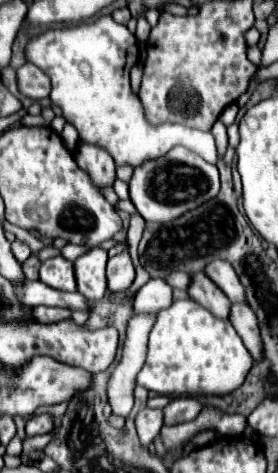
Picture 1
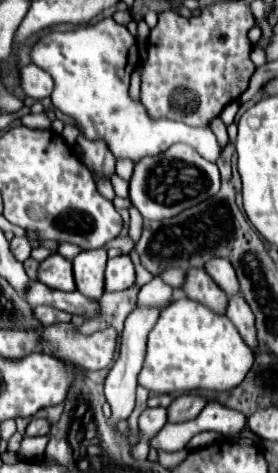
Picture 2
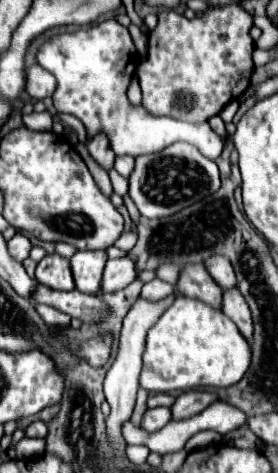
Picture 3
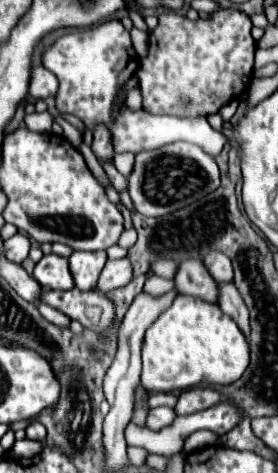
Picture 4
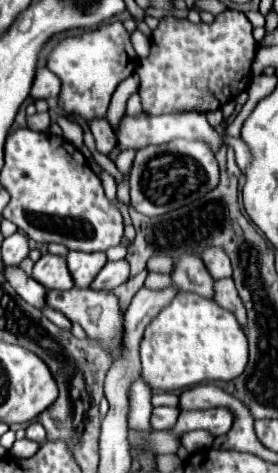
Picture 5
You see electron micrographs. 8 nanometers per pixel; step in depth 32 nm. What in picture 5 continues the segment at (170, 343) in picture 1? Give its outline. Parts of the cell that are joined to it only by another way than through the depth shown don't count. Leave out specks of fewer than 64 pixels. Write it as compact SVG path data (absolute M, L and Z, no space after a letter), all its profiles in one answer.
M180 290L144 330L140 360L144 378L152 388L178 390L216 380L234 380L248 362L248 344L244 328L240 328L232 312L212 298Z

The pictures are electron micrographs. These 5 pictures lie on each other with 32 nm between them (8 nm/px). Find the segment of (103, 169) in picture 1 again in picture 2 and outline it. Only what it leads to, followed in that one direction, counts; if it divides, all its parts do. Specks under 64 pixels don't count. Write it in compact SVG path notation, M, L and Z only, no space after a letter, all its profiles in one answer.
M80 130L78 138L77 143L82 150L84 150L82 162L84 162L88 168L94 168L96 172L110 176L110 174L114 172L116 158L114 158L114 154L108 150L106 142L104 142L104 140L87 140Z

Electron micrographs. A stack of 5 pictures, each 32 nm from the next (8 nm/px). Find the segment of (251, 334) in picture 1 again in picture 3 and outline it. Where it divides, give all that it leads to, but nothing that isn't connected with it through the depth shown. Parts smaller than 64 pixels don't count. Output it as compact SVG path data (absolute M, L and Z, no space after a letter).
M224 288L222 290L222 312L234 320L234 324L238 326L238 330L242 332L242 336L246 340L250 340L252 336L252 316L250 316L250 308L244 302L244 298L240 296L238 288Z

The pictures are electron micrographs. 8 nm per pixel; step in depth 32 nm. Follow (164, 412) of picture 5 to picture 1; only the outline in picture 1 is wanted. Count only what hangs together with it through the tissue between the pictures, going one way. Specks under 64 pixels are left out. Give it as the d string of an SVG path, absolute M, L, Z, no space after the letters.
M144 408L136 416L136 428L140 436L140 444L146 448L150 442L160 434L160 428L164 424L164 410L154 410L154 408Z

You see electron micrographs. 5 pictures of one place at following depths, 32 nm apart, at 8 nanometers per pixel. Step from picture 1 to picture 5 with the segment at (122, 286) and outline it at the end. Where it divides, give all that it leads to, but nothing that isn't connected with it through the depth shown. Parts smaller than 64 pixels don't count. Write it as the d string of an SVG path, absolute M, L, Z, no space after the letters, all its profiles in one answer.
M126 260L106 262L104 268L94 278L94 282L90 284L90 288L94 288L94 290L112 290L112 288L116 288L122 282L128 280L128 272L130 272L130 268L128 268Z

